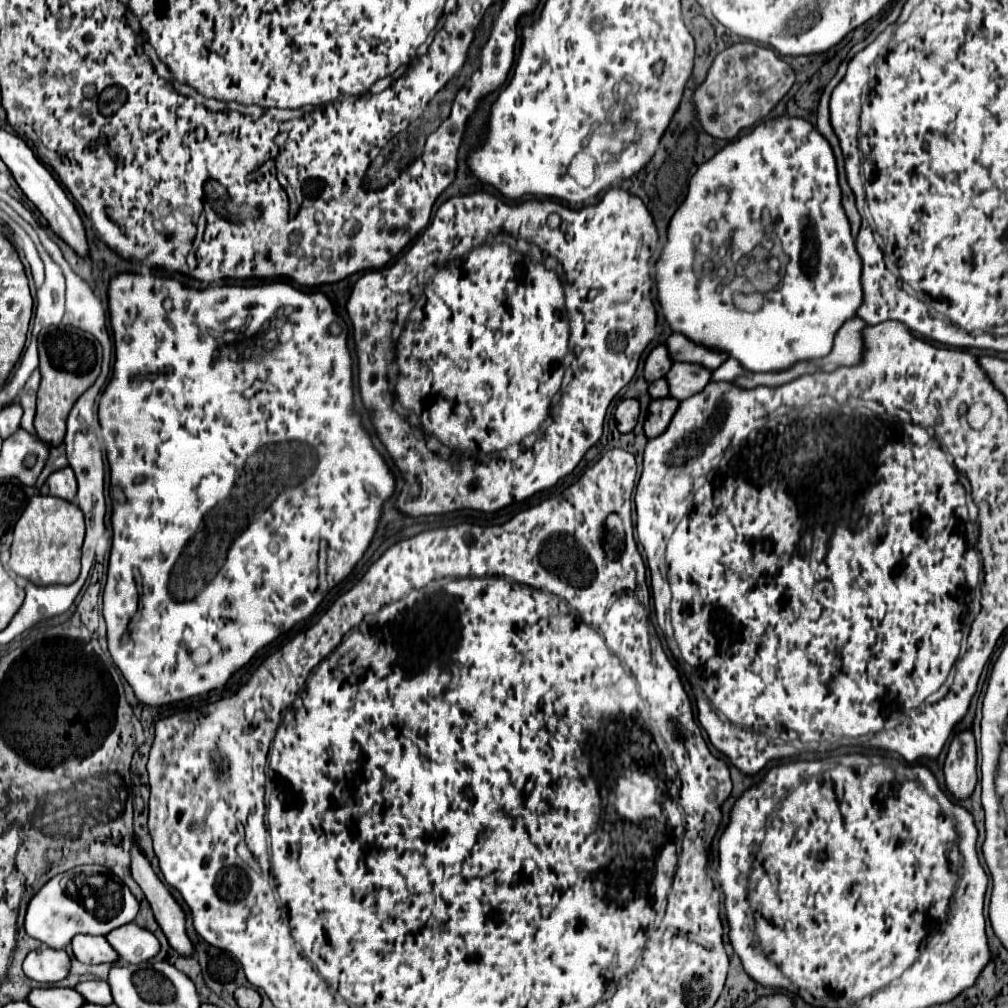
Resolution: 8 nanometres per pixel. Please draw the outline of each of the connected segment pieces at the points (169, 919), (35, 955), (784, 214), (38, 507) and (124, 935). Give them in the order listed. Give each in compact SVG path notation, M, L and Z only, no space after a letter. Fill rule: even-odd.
M136 837L130 847L130 857L132 857L132 865L130 865L132 877L144 891L160 929L168 937L170 947L182 957L192 957L194 945L186 933L186 915L184 915L182 907L178 905L178 901L168 891L168 887L154 873L150 861L140 851Z
M42 945L24 959L24 975L40 983L58 983L70 971L70 957L64 949Z
M786 115L756 125L752 133L730 141L710 161L698 167L698 171L690 179L684 203L678 207L670 221L668 243L656 263L660 305L672 331L678 331L710 349L728 353L752 373L782 371L792 367L796 361L818 359L830 353L834 333L840 329L842 321L854 317L858 305L862 305L860 273L862 261L854 249L850 223L842 213L842 191L838 185L838 171L834 165L832 149L828 141L808 121ZM730 197L738 197L734 199L736 203L748 203L746 211L750 219L760 219L762 211L768 211L774 225L774 235L780 241L782 253L786 255L786 261L782 263L782 273L778 273L778 281L774 281L774 285L768 285L762 309L756 313L740 311L734 305L732 293L736 285L724 281L728 273L724 269L728 267L724 261L720 261L720 257L712 255L712 225L714 221L718 221L718 209L722 209L722 205L726 205ZM694 239L702 239L704 245L700 243L696 247ZM696 251L706 251L708 259L704 263L696 263Z
M34 495L14 527L8 569L20 577L26 577L34 585L74 583L80 573L82 541L84 515L78 505L50 495Z
M128 923L114 929L106 935L106 939L122 957L122 961L132 965L146 963L160 951L160 941L148 929L138 927L136 923Z

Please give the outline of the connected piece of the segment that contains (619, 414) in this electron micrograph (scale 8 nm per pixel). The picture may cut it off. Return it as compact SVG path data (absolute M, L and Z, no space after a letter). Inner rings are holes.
M624 399L616 409L616 423L620 433L630 433L636 425L636 417L640 413L638 399Z

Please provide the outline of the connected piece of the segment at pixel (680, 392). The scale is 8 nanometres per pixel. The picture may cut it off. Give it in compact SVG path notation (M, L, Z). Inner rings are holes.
M676 361L670 373L666 375L670 385L670 395L678 401L684 401L694 393L700 393L710 383L710 377L712 371L708 367L686 361Z

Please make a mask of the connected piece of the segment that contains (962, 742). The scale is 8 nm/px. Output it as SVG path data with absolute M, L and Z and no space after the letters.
M972 731L958 733L952 743L944 763L946 789L956 801L964 801L972 795L978 775L976 775L976 743Z

